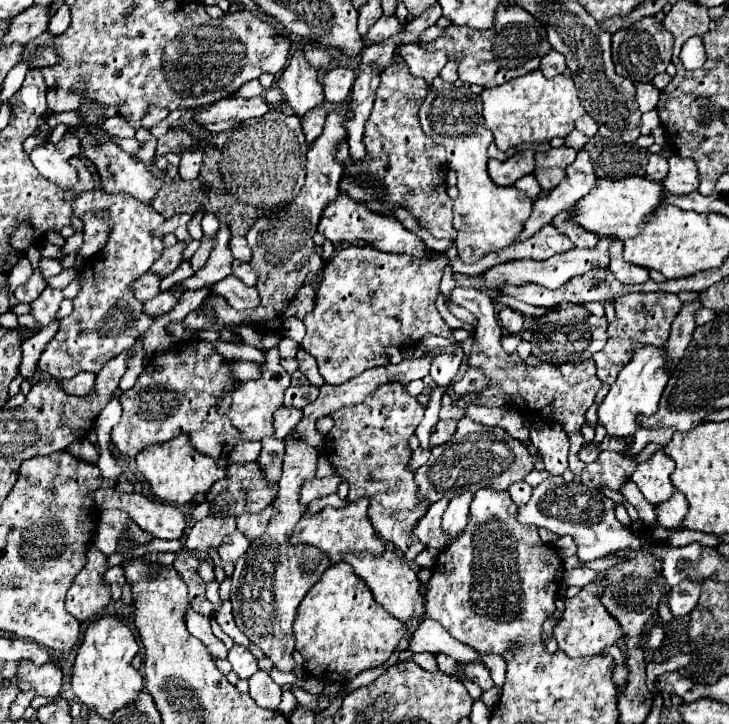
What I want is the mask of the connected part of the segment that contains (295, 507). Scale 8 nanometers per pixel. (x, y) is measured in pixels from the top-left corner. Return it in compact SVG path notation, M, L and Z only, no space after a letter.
M286 444L282 464L282 478L278 482L278 498L274 500L276 514L270 518L266 532L252 542L252 546L234 564L232 574L232 614L236 626L258 646L282 672L294 670L294 616L306 592L322 578L330 566L330 558L322 550L308 544L292 544L290 534L304 516L306 506L300 504L300 486L316 476L316 448L306 444Z

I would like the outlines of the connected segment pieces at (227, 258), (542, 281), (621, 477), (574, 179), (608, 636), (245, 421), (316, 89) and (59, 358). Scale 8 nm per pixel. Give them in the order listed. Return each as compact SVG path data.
M222 226L216 234L216 248L210 254L210 260L206 262L206 266L194 273L192 278L177 283L182 291L200 289L208 282L218 282L218 280L232 274L234 258L232 258L232 252L228 248L228 240L230 240L230 232L226 232L226 226Z
M616 238L600 240L594 250L574 248L574 250L562 252L562 254L552 256L550 260L542 260L542 262L536 262L536 260L518 260L518 262L498 264L498 268L490 268L490 270L484 272L486 288L488 288L488 290L502 290L502 286L522 286L522 284L526 284L526 282L532 282L532 284L540 284L540 286L544 286L544 288L556 290L556 288L564 286L568 280L572 280L574 276L582 276L582 274L586 274L586 272L590 272L590 270L596 270L596 268L606 268L606 264L608 264L608 244L610 244L610 240L616 240Z
M648 444L644 448L644 452L640 452L638 456L626 456L620 452L600 452L598 460L588 464L580 476L580 482L584 486L590 488L602 488L608 486L610 490L618 490L634 472L636 464L640 460L646 460L648 456L652 456L656 450L660 450L662 446L658 444Z
M580 150L576 160L566 168L566 178L554 188L550 194L544 194L534 200L534 208L530 218L524 222L524 230L518 234L514 242L524 242L534 236L544 224L550 224L556 214L574 206L582 196L594 188L594 166L590 162L588 152Z
M592 582L584 586L574 598L566 598L562 620L554 626L552 638L558 642L558 648L566 652L570 658L598 656L604 652L606 646L612 646L622 638L622 630L618 628L618 622L606 612L606 608L602 608L600 596L602 596L600 582Z
M276 348L266 352L266 364L262 366L262 378L244 382L236 388L232 388L218 406L218 412L226 412L226 416L232 420L232 426L240 432L242 440L262 440L266 436L274 434L272 426L272 414L282 406L284 392L290 386L290 376L280 366L280 354Z
M302 50L294 52L290 64L280 74L278 88L282 90L286 104L290 104L290 108L298 118L304 118L308 110L324 102L324 92L318 74L306 62Z
M100 188L74 196L72 210L78 218L86 212L100 214L104 208L114 222L112 236L104 250L86 260L80 274L82 290L74 298L74 310L68 318L60 320L58 334L48 342L38 362L38 368L56 380L72 378L84 370L94 374L100 372L108 360L128 350L152 324L152 316L144 314L143 302L130 292L130 284L134 284L142 272L148 272L162 254L162 238L154 238L152 228L162 224L164 218L150 204L142 204L124 192L108 194Z

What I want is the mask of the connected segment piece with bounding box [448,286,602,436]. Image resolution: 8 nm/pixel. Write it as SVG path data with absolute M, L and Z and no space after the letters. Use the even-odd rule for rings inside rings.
M456 286L448 294L450 304L458 304L466 310L470 310L478 318L478 326L474 330L474 344L476 348L470 350L468 366L484 370L488 376L488 386L474 396L476 406L512 406L520 410L524 416L536 416L544 422L560 424L562 430L570 436L580 430L584 424L584 414L592 406L598 390L602 388L602 382L596 376L594 360L584 360L578 364L552 364L546 360L540 360L536 356L530 356L522 360L520 356L508 354L502 344L502 328L496 318L496 308L486 292L480 292L476 288ZM540 412L552 412L552 414L540 414Z

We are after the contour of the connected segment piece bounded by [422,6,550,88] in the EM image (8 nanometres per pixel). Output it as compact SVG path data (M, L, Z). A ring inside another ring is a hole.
M514 6L502 8L502 12L498 12L492 30L482 32L452 24L438 40L422 44L422 48L444 50L450 60L458 62L458 74L464 84L480 84L484 88L494 88L512 78L524 76L526 72L534 72L540 66L542 56L550 50L550 44L546 40L546 30L540 28L538 22L524 8Z

